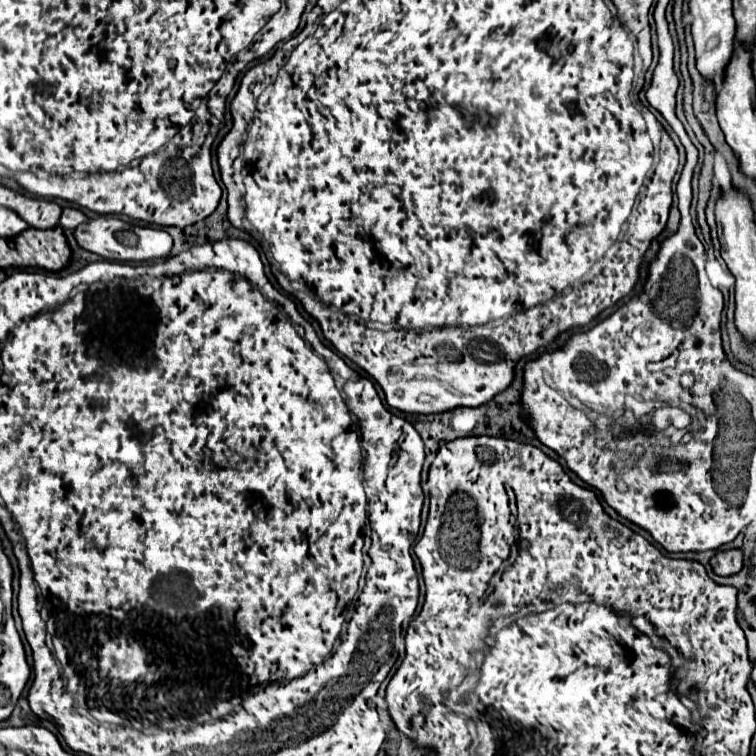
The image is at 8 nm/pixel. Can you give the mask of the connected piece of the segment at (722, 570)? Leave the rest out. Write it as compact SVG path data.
M731 548L731 550L717 552L711 558L711 566L713 566L713 572L719 574L719 576L737 574L743 566L743 550L741 548Z

